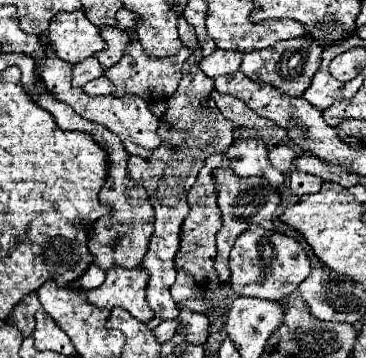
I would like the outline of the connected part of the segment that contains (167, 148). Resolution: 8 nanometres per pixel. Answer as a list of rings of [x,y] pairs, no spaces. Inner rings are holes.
[[[182,16],[178,18],[178,34],[182,44],[188,44],[192,54],[182,68],[182,80],[180,80],[182,86],[168,100],[168,110],[160,118],[158,134],[162,138],[162,144],[154,150],[150,160],[142,160],[138,156],[130,156],[128,160],[130,178],[140,182],[148,190],[156,214],[156,224],[154,224],[156,230],[150,238],[148,254],[144,256],[144,268],[150,272],[146,300],[156,312],[158,320],[178,318],[178,308],[170,296],[170,284],[176,278],[174,256],[180,248],[180,228],[188,214],[188,190],[196,182],[198,172],[204,166],[204,160],[210,154],[226,152],[234,140],[232,136],[234,124],[230,124],[228,118],[222,116],[222,112],[216,108],[214,100],[210,98],[210,92],[214,90],[214,80],[200,70],[202,52],[200,52],[196,32]]]

